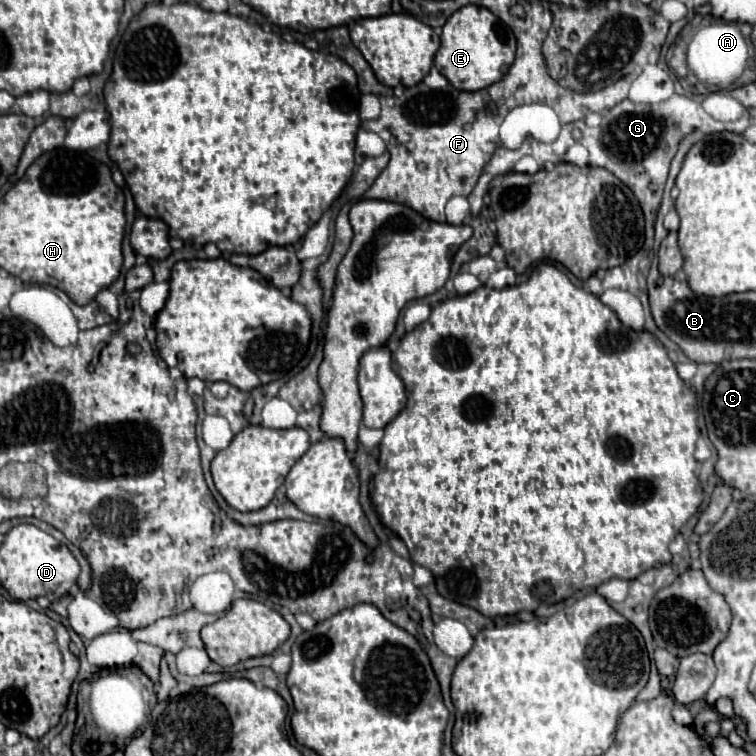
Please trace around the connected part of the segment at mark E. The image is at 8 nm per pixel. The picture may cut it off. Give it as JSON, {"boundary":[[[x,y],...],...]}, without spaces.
{"boundary":[[[467,4],[451,14],[441,32],[441,48],[435,54],[435,68],[457,90],[481,90],[499,82],[515,60],[515,36],[493,12],[483,6]]]}

